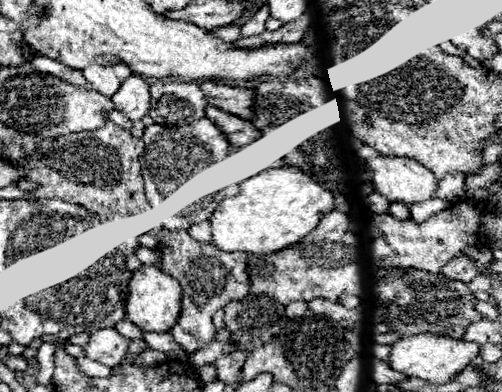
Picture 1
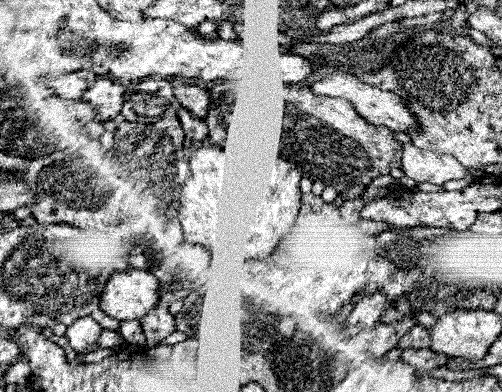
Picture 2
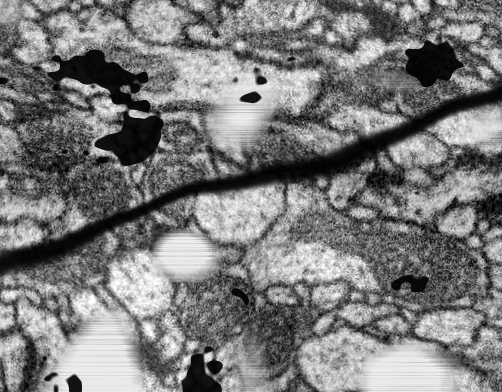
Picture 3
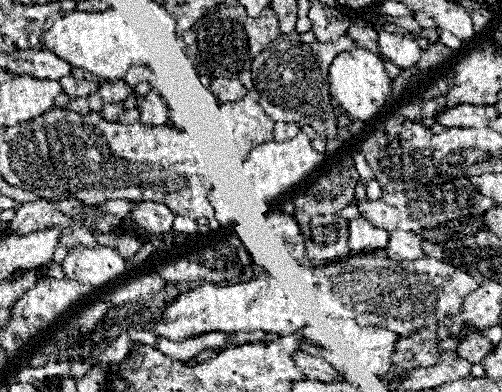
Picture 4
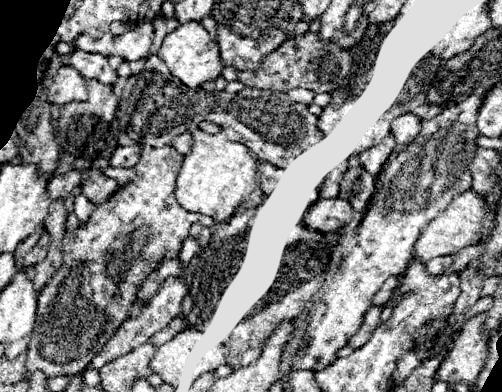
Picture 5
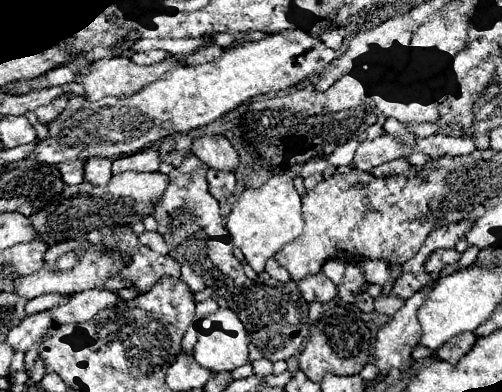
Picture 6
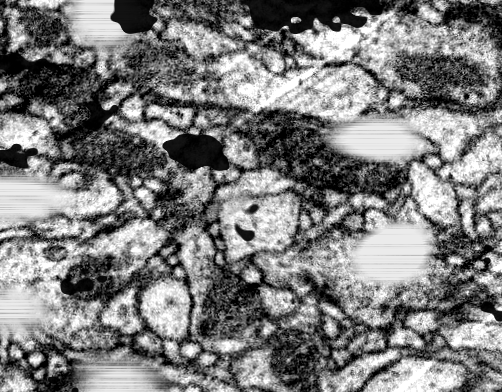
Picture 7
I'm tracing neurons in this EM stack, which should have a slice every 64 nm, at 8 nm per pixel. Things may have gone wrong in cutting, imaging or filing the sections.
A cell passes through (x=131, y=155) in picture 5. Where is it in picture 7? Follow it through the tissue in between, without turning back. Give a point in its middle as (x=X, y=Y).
(x=277, y=303)

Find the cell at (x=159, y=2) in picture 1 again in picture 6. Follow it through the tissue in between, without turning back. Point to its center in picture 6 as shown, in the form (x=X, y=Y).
(x=119, y=77)

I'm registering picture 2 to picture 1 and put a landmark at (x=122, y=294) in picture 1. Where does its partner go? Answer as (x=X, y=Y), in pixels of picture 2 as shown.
(x=94, y=286)

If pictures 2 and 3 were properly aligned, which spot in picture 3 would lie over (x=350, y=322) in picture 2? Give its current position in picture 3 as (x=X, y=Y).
(x=329, y=295)

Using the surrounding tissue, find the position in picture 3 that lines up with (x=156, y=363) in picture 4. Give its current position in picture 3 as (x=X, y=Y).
(x=347, y=41)

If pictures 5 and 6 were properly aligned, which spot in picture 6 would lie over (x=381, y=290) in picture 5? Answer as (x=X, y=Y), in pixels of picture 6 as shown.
(x=201, y=60)

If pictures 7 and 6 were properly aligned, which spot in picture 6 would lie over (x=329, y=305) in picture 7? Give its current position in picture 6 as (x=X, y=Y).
(x=354, y=265)

